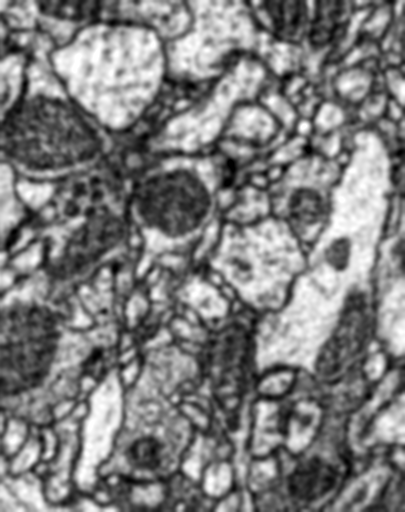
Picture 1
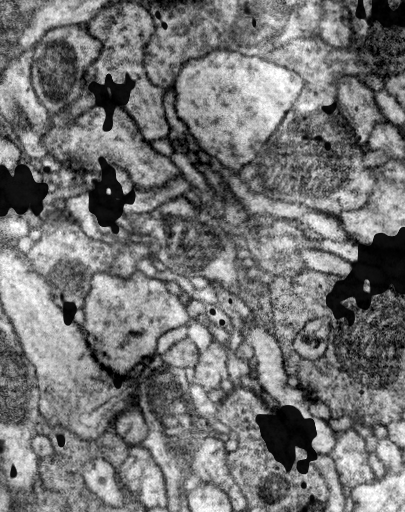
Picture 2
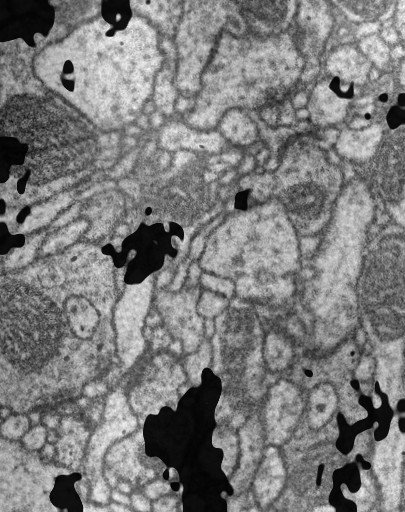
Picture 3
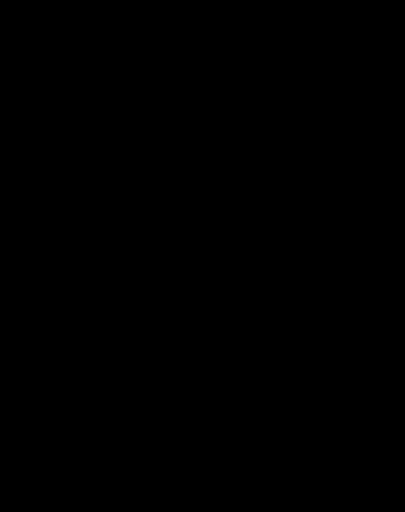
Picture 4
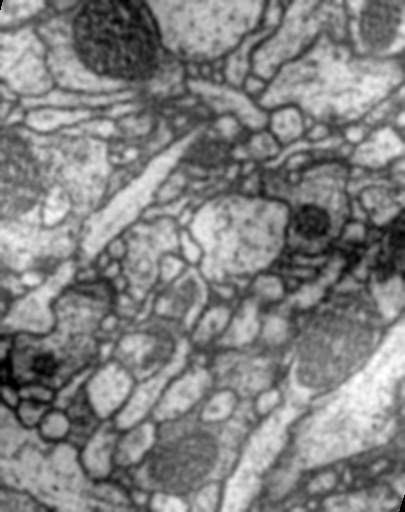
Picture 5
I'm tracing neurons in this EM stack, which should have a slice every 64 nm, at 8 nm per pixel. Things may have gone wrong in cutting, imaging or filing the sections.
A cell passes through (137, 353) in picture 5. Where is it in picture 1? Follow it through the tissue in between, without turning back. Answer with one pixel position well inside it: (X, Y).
(195, 459)

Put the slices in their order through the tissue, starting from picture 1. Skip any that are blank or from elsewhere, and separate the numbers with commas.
1, 2, 3, 5

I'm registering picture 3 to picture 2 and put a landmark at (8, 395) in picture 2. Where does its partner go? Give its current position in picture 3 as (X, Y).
(391, 305)

